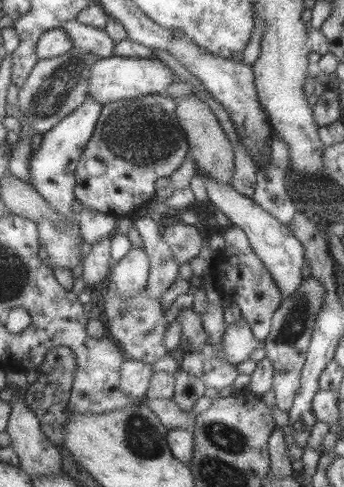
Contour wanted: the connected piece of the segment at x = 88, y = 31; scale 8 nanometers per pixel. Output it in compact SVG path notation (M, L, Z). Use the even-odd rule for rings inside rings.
M77 18L65 22L62 27L72 37L76 46L93 52L100 58L108 58L113 55L117 42L106 32L106 29L88 26Z

